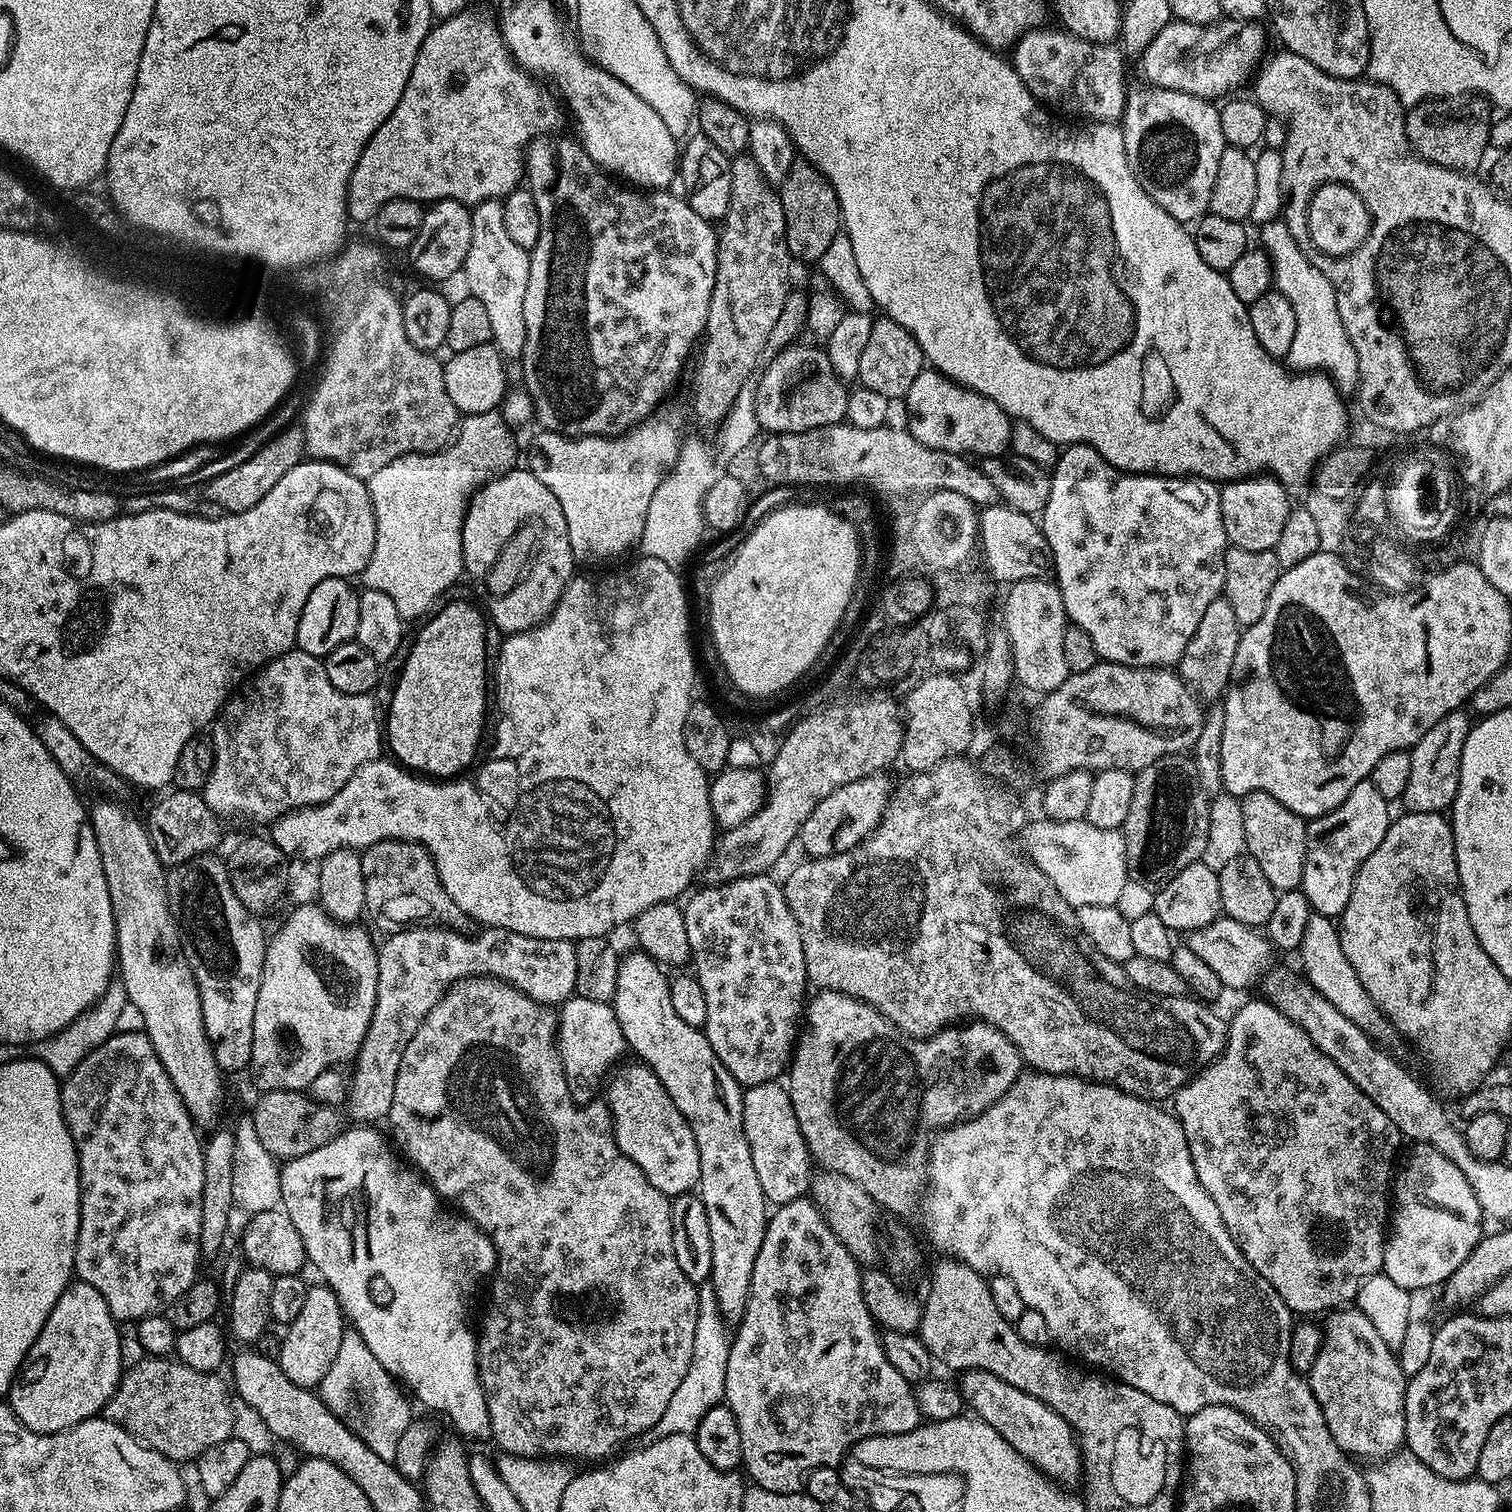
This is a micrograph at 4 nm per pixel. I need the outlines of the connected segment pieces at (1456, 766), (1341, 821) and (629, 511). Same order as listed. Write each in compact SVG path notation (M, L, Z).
M1461 710L1446 714L1442 722L1434 722L1417 744L1410 751L1410 782L1406 782L1406 790L1402 797L1403 807L1409 812L1447 813L1458 794L1460 781L1460 763L1462 762L1462 746L1466 746L1466 738L1470 734L1473 721L1468 720L1469 713Z
M1366 779L1358 782L1358 786L1354 786L1354 790L1350 790L1350 794L1337 808L1321 816L1311 817L1307 821L1306 866L1302 870L1300 888L1306 894L1315 915L1338 918L1346 910L1346 902L1350 902L1350 890L1354 890L1354 878L1358 874L1362 862L1366 862L1366 858L1370 858L1370 854L1374 854L1378 842L1382 842L1382 838L1386 838L1386 830L1390 823L1388 808L1390 808L1390 801L1382 798L1382 794L1378 794L1378 790L1374 790L1371 779Z
M670 404L661 405L653 415L621 436L566 436L563 432L547 430L537 433L528 448L526 467L546 490L550 490L550 494L558 498L566 518L574 560L581 565L604 564L615 556L626 555L631 548L635 549L642 538L654 492L680 456L680 445L684 440L681 414Z

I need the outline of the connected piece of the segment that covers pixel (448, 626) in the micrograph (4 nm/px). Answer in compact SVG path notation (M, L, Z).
M464 600L446 605L433 620L423 621L424 629L417 634L404 660L388 712L386 708L386 744L392 747L391 755L409 770L432 778L455 778L469 767L467 764L480 748L488 700L490 704L490 652L488 656L488 640L484 637L486 616L481 609L480 612Z

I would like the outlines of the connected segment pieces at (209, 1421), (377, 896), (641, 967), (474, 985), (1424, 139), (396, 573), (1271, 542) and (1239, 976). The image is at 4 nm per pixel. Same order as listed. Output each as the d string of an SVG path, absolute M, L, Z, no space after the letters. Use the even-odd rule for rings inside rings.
M146 1358L138 1362L138 1366L127 1369L121 1375L120 1384L114 1394L106 1402L103 1419L122 1426L138 1442L147 1448L154 1449L173 1462L180 1460L195 1461L210 1446L218 1446L218 1442L229 1439L233 1435L232 1427L236 1424L236 1412L232 1409L233 1393L230 1384L223 1375L214 1372L190 1370L190 1366L180 1363L175 1358Z
M383 840L363 849L359 855L368 916L396 924L392 926L443 926L462 933L469 931L468 915L458 910L454 898L446 894L432 856L422 845L412 840Z
M633 950L629 956L625 955L621 959L618 986L610 1003L616 1012L618 1026L622 1026L622 1034L629 1049L633 1053L636 1051L640 1055L637 1057L652 1068L654 1074L658 1074L662 1086L666 1086L666 1094L674 1098L674 1106L678 1106L690 1130L694 1130L700 1159L698 1194L706 1206L706 1218L710 1218L710 1250L714 1254L710 1284L716 1290L720 1313L729 1325L736 1326L748 1305L754 1262L758 1262L758 1250L762 1250L762 1238L766 1238L770 1205L762 1194L758 1173L754 1170L754 1158L750 1158L750 1142L742 1126L742 1085L732 1077L730 1070L726 1070L726 1066L722 1066L718 1054L714 1054L714 1046L710 1046L703 1031L689 1026L683 1018L678 1018L670 1002L669 977L664 976L664 972L665 969L657 965L653 956Z
M468 976L465 980L459 980L436 1003L434 1010L430 1010L430 1014L426 1014L422 1026L418 1026L418 1034L414 1034L414 1038L410 1038L410 1046L406 1046L406 1054L402 1054L402 1066L398 1066L398 1082L394 1082L394 1102L390 1102L386 1124L392 1127L391 1139L394 1141L395 1147L406 1157L407 1163L431 1184L441 1201L448 1203L449 1200L450 1203L457 1204L457 1206L452 1206L459 1209L468 1219L473 1220L492 1239L492 1244L496 1247L496 1270L490 1280L492 1297L488 1300L488 1309L484 1312L484 1325L478 1328L476 1341L476 1361L480 1371L480 1381L484 1387L486 1410L490 1410L490 1426L492 1427L494 1444L501 1448L499 1450L501 1453L509 1456L567 1458L569 1461L596 1460L592 1462L600 1462L603 1461L600 1460L603 1456L609 1455L608 1457L611 1457L613 1455L611 1452L619 1444L624 1444L627 1440L634 1439L635 1436L643 1437L660 1421L662 1414L666 1414L666 1406L669 1404L671 1396L678 1391L678 1386L682 1386L682 1378L686 1378L686 1370L690 1370L690 1358L694 1358L694 1330L698 1326L700 1294L697 1285L692 1284L690 1278L686 1278L686 1274L682 1274L682 1269L678 1266L678 1258L674 1258L672 1201L670 1197L662 1190L658 1190L658 1186L650 1186L650 1178L646 1178L646 1174L642 1174L642 1170L638 1170L638 1166L634 1162L630 1162L630 1158L626 1158L626 1154L622 1154L622 1150L618 1150L618 1142L612 1133L612 1111L608 1109L608 1105L603 1099L600 1099L601 1101L593 1099L583 1106L572 1101L572 1095L566 1086L566 1074L562 1070L562 1062L556 1049L557 1027L557 1013L549 1005L539 1004L534 998L522 994L522 990L518 990L498 978Z
M1475 94L1467 98L1441 98L1423 100L1421 104L1413 104L1404 113L1404 125L1409 145L1423 160L1434 162L1438 166L1446 166L1450 170L1475 173L1476 167L1484 160L1484 151L1489 151L1490 148L1488 143L1490 115L1488 116L1488 112L1490 113L1488 101Z
M499 411L464 416L447 448L441 448L439 452L411 452L402 458L394 458L394 462L382 466L382 470L378 470L378 474L367 481L374 506L376 537L374 554L370 554L370 562L362 573L362 584L364 588L382 590L382 594L392 599L404 621L419 621L425 615L423 612L459 576L465 575L462 546L468 501L477 488L512 471L517 463L516 440L512 436L515 436L514 429L505 422Z
M1271 474L1244 476L1240 480L1227 481L1220 488L1222 502L1222 526L1226 526L1226 538L1233 548L1242 550L1273 550L1284 529L1286 518L1292 513L1293 501L1288 501L1289 489Z
M1223 914L1217 916L1214 922L1210 922L1210 926L1202 926L1190 933L1186 944L1214 970L1215 974L1218 974L1223 987L1228 990L1250 987L1274 964L1274 949L1263 931L1246 926L1242 922L1234 922L1234 918Z

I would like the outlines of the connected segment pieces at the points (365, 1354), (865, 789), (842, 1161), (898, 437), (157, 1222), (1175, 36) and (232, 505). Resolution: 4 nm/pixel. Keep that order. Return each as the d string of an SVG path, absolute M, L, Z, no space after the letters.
M345 1330L342 1334L342 1346L338 1346L338 1354L334 1362L330 1362L326 1378L322 1378L322 1382L318 1385L318 1395L331 1412L344 1416L353 1406L356 1392L364 1399L364 1412L368 1416L389 1416L390 1419L396 1420L399 1416L409 1415L407 1414L409 1397L402 1391L396 1377L385 1370L382 1362L378 1362L378 1358L374 1358L370 1346L362 1342L356 1331Z
M887 771L875 772L866 778L858 778L858 782L846 782L846 786L834 790L834 794L822 798L822 802L814 806L810 818L802 822L798 837L798 844L808 851L809 857L842 854L858 846L871 832L876 831L884 820L894 791L894 780L888 775Z
M827 990L817 991L807 1001L806 1023L798 1036L796 1051L793 1055L791 1065L786 1073L786 1087L790 1094L790 1102L794 1106L794 1118L798 1118L798 1126L802 1130L802 1138L808 1144L809 1153L821 1169L844 1174L853 1182L858 1182L870 1198L881 1209L884 1208L896 1218L905 1218L916 1208L916 1203L921 1203L926 1192L928 1183L928 1157L932 1150L932 1141L941 1130L951 1128L953 1124L962 1124L966 1120L972 1120L981 1116L986 1109L994 1106L1014 1086L1014 1082L1022 1075L1022 1061L1020 1052L992 1024L986 1024L983 1020L976 1018L971 1022L960 1022L955 1026L943 1028L933 1036L908 1036L900 1031L896 1024L891 1024L881 1012L874 1006L870 1006L864 1000L853 996L847 996L841 992L829 992Z
M850 423L827 424L814 430L801 432L778 432L765 435L759 441L760 449L756 452L756 464L760 472L776 486L792 484L869 484L880 492L890 492L893 497L912 493L930 493L932 491L953 491L977 506L991 506L1001 503L998 490L990 478L986 478L983 467L976 468L967 455L946 450L934 450L922 446L912 437L912 433L903 427L885 426L874 430L858 430Z
M117 1032L109 1040L100 1043L89 1056L82 1058L80 1065L71 1074L63 1077L60 1085L60 1101L64 1121L76 1147L80 1167L80 1225L74 1254L75 1275L90 1286L94 1286L94 1290L98 1290L98 1294L106 1298L106 1306L110 1306L110 1314L117 1322L140 1321L145 1316L159 1313L167 1308L169 1302L178 1298L182 1290L190 1290L190 1286L198 1279L199 1272L196 1271L199 1270L200 1264L202 1265L200 1235L202 1234L204 1144L201 1133L193 1124L178 1090L174 1090L174 1082L170 1082L170 1074L166 1074L158 1054L154 1054L154 1046L150 1038L143 1032Z
M1231 18L1214 24L1191 24L1173 19L1139 53L1140 72L1153 88L1179 88L1195 96L1223 97L1227 88L1236 88L1244 79L1247 81L1261 63L1265 55L1264 26L1260 22L1241 23Z
M300 426L292 427L281 428L272 439L261 445L252 457L203 485L205 498L210 503L217 504L225 513L245 512L250 510L250 506L262 502L262 498L270 494L274 482L278 482L278 478L282 478L286 470L294 470L294 466L298 466L301 460L305 459L304 429Z

